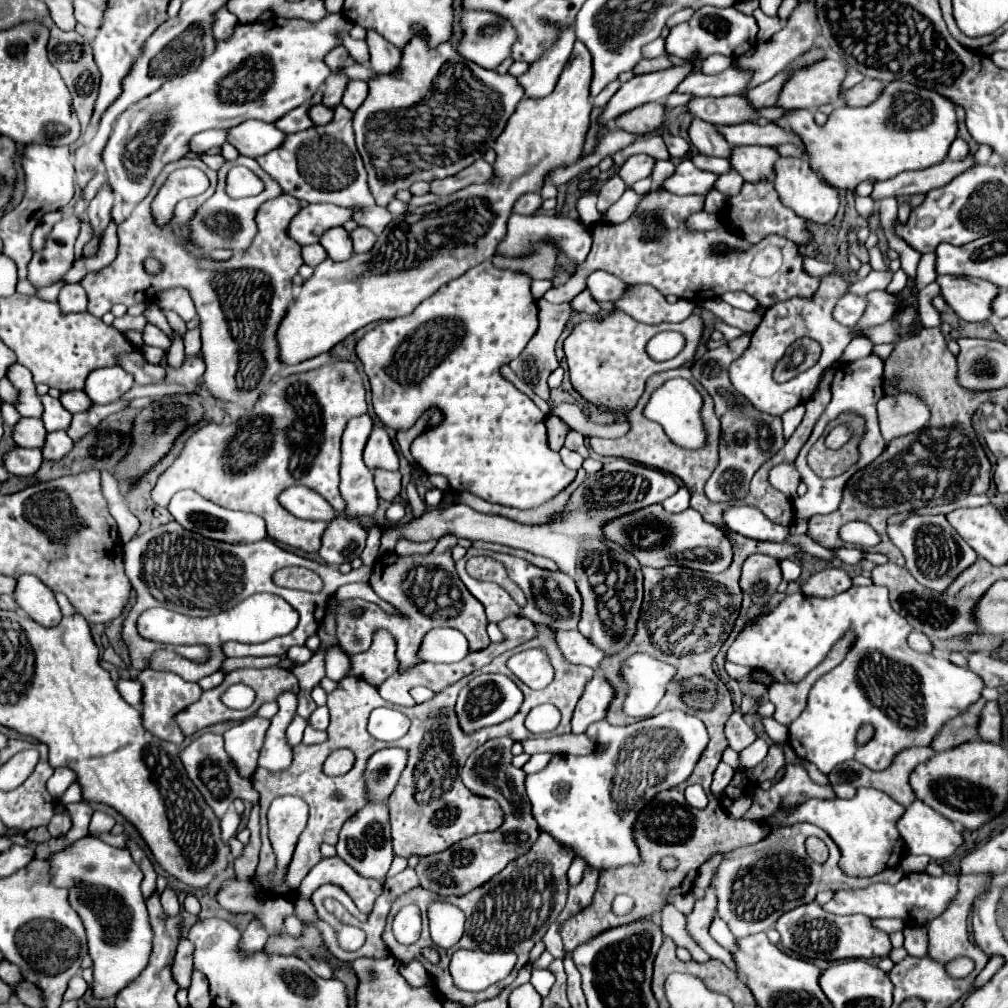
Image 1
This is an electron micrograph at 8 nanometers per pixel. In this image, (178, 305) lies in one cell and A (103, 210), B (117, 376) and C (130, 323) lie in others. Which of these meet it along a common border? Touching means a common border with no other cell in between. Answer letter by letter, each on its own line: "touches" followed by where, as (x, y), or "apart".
A: apart
B: apart
C: apart

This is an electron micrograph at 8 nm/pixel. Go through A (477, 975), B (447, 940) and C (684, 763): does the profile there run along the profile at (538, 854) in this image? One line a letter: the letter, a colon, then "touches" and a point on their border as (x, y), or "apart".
A: touches (495, 951)
B: touches (464, 924)
C: touches (559, 842)

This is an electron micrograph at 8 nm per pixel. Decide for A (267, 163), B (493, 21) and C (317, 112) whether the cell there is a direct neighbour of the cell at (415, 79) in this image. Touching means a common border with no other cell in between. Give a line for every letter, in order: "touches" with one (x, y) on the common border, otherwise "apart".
A: touches (364, 165)
B: touches (471, 60)
C: apart

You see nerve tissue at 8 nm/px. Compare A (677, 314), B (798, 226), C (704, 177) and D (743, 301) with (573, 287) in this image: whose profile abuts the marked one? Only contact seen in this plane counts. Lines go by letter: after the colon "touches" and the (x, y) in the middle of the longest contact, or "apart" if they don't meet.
A: touches (650, 285)
B: touches (762, 239)
C: touches (680, 194)
D: touches (745, 293)

